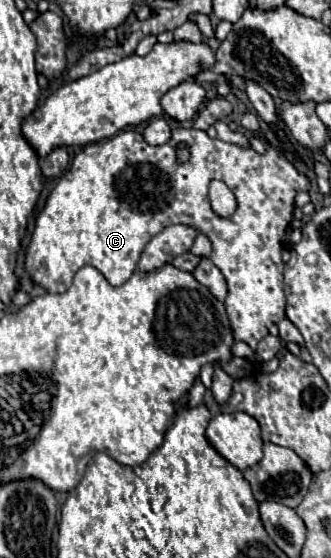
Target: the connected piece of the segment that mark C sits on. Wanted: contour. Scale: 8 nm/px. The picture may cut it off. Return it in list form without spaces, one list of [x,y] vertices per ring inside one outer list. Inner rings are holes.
[[[173,129],[171,139],[165,145],[151,147],[139,133],[121,131],[111,139],[85,145],[81,153],[75,155],[71,169],[51,191],[43,211],[37,217],[37,225],[25,257],[25,267],[33,281],[45,287],[49,293],[67,291],[71,287],[73,275],[83,265],[99,269],[111,285],[123,285],[135,273],[143,247],[157,233],[175,223],[191,225],[199,233],[205,233],[213,243],[213,263],[227,281],[225,309],[235,339],[245,341],[251,349],[257,349],[257,343],[269,333],[269,327],[285,317],[281,241],[293,219],[295,193],[299,189],[307,191],[309,181],[273,147],[269,147],[265,155],[259,155],[253,149],[243,149],[219,139],[211,139],[205,131],[197,129]],[[179,141],[187,143],[191,149],[191,159],[185,163],[177,163],[175,159],[175,147]],[[213,179],[225,181],[237,197],[237,211],[229,219],[217,217],[209,205],[207,187]]]

